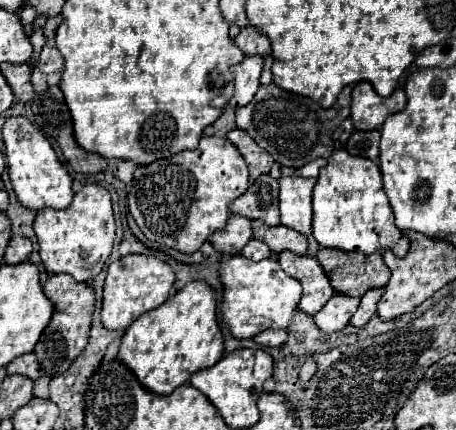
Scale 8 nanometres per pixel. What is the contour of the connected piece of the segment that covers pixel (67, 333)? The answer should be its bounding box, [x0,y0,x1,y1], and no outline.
[34,275,94,379]

